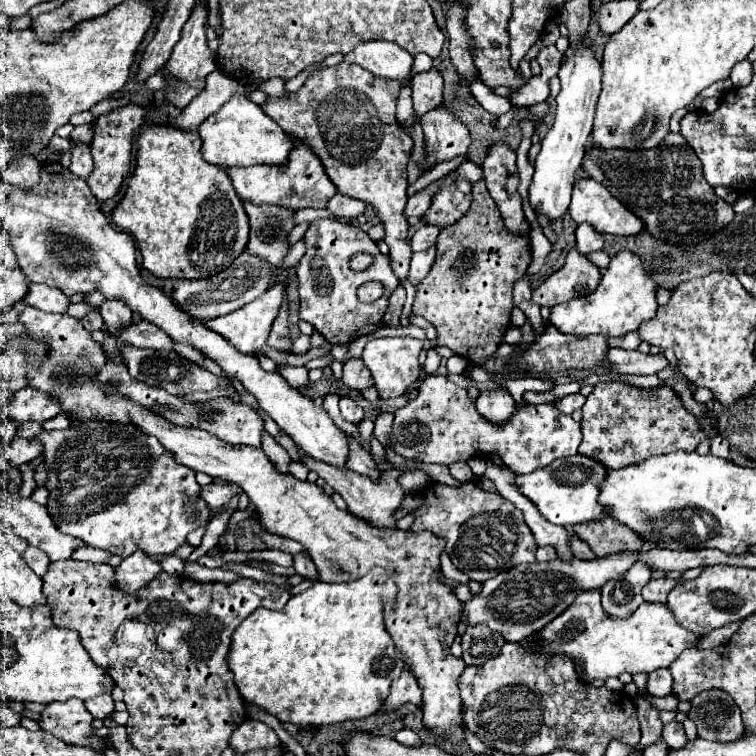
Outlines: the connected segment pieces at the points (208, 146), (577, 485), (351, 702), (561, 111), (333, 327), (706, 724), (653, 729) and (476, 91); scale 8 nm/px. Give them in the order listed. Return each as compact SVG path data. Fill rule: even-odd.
M232 96L216 114L208 116L200 128L202 136L202 158L208 164L218 164L222 168L232 166L252 166L268 164L282 166L288 162L290 152L296 148L292 136L288 136L272 118L268 118L258 104L248 100L248 96Z
M576 454L568 458L558 458L550 466L538 468L530 474L520 474L516 478L516 484L522 490L522 494L526 494L526 498L530 498L538 506L540 514L548 522L568 528L584 522L596 522L610 514L610 508L598 504L600 486L606 480L606 474L608 468L602 462Z
M376 568L374 572L368 572L366 576L352 580L352 582L322 582L318 580L312 588L304 590L302 594L296 594L288 600L288 604L282 610L268 610L268 608L258 608L254 610L244 624L240 624L234 632L232 638L232 646L230 646L230 656L228 656L228 668L234 674L234 682L238 686L238 692L244 700L268 710L270 714L274 714L278 720L282 722L292 722L296 726L330 726L330 724L340 724L346 720L356 720L356 718L366 718L370 714L374 714L382 702L386 700L386 696L390 694L390 684L394 678L398 678L402 674L402 670L406 668L406 664L402 662L400 652L396 650L394 642L390 640L390 634L386 632L384 626L384 606L386 604L394 604L396 600L396 584L388 580L386 572Z
M582 40L570 44L572 48L576 48L576 52L560 66L558 78L562 82L562 90L556 96L556 118L550 132L542 140L542 150L534 162L534 178L528 188L530 206L536 214L546 216L550 222L562 218L568 212L574 176L586 154L594 122L594 110L600 96L600 62L594 58L590 48L580 48L580 42Z
M336 218L312 222L304 234L304 244L306 254L296 268L300 290L300 318L310 322L330 344L350 344L364 334L376 332L382 326L388 296L396 290L400 282L390 266L390 256L384 256L378 244L362 228L356 228L354 224L344 224ZM356 252L364 252L374 258L372 266L364 272L354 272L350 268L350 256ZM368 280L382 282L384 294L372 304L362 304L356 296L356 290Z
M716 688L700 692L692 700L692 710L688 716L694 720L698 736L706 740L730 742L738 740L744 732L740 710L736 708L732 696Z
M638 694L638 722L640 722L641 739L637 746L644 750L648 744L660 740L662 722L658 720L658 710L654 710L640 694Z
M476 80L472 86L470 86L470 90L472 90L472 94L474 94L474 98L490 112L490 114L506 114L510 108L512 108L512 102L510 102L510 98L506 98L506 96L498 96L498 94L494 94L486 84L482 84L480 80Z

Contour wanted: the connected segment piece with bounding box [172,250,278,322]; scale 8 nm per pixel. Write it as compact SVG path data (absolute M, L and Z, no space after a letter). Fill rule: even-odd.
M244 250L234 260L234 264L230 264L230 268L218 272L216 276L202 278L202 280L178 280L176 288L172 292L172 298L178 302L180 308L190 312L190 316L194 320L204 320L206 322L206 320L224 316L228 312L234 312L238 308L242 308L244 304L260 298L272 286L274 272L278 272L278 268L270 266L260 256L254 256L248 250Z

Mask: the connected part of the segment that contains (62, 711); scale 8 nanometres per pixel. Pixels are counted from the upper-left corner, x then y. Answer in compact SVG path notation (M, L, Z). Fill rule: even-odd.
M66 700L66 702L50 702L40 714L40 730L50 732L72 746L86 746L98 754L104 754L110 744L94 736L96 728L92 726L92 716L86 710L82 700Z

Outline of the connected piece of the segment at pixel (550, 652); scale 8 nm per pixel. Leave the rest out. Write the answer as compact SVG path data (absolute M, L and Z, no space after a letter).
M584 592L578 600L562 612L554 622L546 624L542 632L538 632L536 642L524 644L530 654L544 654L552 658L556 654L570 658L576 668L584 666L580 680L590 684L594 680L606 680L610 676L620 676L622 672L638 674L638 672L654 672L658 668L668 668L682 650L694 648L698 636L686 632L670 614L666 604L648 604L644 602L630 618L614 618L604 612L600 604L600 592Z

